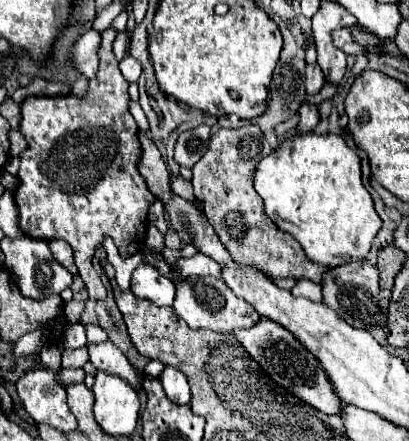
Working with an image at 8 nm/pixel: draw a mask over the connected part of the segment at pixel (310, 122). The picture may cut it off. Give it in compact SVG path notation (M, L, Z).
M303 104L301 108L301 120L299 120L299 132L311 132L315 126L317 126L317 122L321 120L321 116L319 116L319 108L315 106L315 104Z

